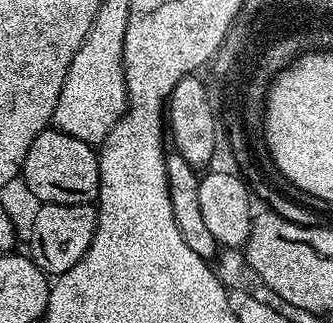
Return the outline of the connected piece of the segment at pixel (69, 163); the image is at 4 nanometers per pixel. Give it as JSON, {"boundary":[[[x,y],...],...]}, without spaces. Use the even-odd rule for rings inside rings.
{"boundary":[[[49,126],[41,134],[37,134],[37,138],[33,138],[33,146],[29,146],[29,150],[25,154],[21,180],[22,183],[27,183],[27,188],[36,196],[36,201],[45,204],[95,204],[99,198],[99,158],[96,149],[92,145],[81,142],[81,138],[73,138],[73,134],[65,134],[60,128]]]}

